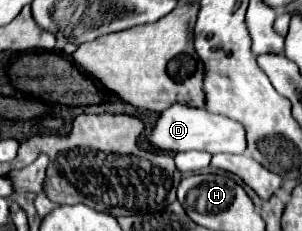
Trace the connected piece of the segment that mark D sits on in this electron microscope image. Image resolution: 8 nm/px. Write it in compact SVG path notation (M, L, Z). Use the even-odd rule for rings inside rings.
M174 103L164 113L160 113L154 129L146 137L146 143L154 149L174 151L174 153L196 149L196 151L206 151L206 153L216 155L216 153L244 153L244 149L246 149L244 127L240 123L236 123L224 115L208 113L206 109L188 107L184 103Z

